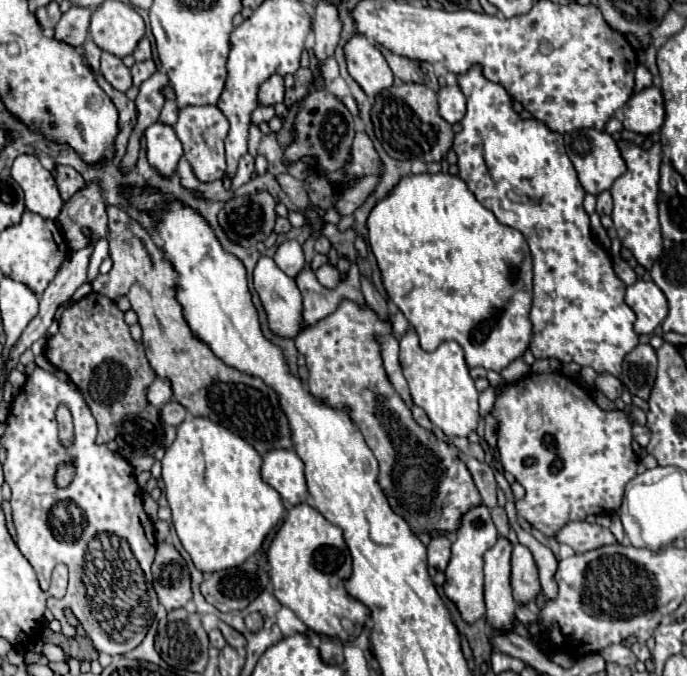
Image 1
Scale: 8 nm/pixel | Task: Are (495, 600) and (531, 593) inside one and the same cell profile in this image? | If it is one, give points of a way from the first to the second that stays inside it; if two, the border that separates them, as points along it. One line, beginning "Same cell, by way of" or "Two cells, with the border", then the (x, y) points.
Two cells, with the border (514, 546), (510, 562), (511, 587), (513, 599), (518, 604)

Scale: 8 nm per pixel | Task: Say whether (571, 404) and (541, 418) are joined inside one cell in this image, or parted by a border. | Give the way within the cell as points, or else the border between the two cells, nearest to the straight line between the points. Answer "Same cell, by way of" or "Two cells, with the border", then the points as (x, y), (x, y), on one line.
Same cell, by way of (558, 423)

